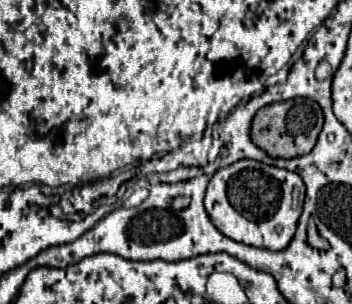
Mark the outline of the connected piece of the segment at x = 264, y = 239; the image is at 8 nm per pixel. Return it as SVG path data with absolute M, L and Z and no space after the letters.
M242 159L220 171L208 183L204 205L214 227L226 237L270 251L282 251L290 245L304 203L304 181L298 173L270 167L258 161Z

